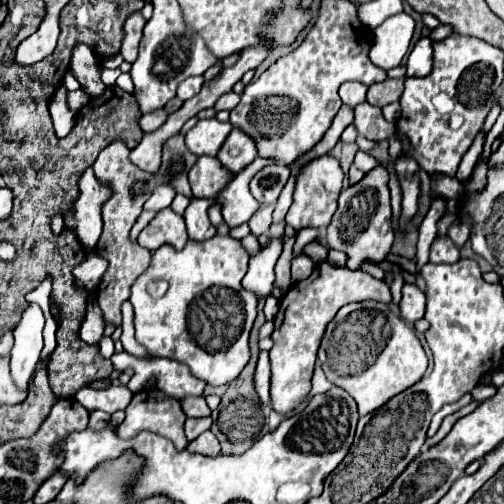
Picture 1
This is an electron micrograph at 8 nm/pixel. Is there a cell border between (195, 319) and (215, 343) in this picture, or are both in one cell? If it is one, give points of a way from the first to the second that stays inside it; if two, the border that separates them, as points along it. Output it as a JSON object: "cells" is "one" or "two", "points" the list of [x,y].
{"cells":"one","points":[[200,339]]}

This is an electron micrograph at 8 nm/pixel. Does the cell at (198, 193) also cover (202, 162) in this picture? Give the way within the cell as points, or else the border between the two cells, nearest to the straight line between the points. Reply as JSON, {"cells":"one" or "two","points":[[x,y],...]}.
{"cells":"one","points":[[205,178]]}

